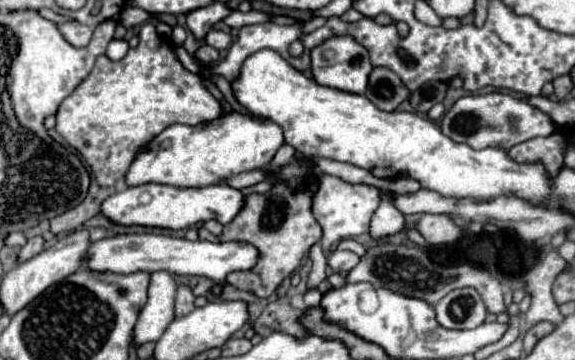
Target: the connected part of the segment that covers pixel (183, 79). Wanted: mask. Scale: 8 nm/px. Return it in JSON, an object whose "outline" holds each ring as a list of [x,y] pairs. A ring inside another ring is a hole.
{"outline":[[[144,23],[138,31],[138,45],[126,53],[120,61],[110,61],[106,55],[96,59],[92,73],[76,87],[76,91],[66,97],[56,113],[56,131],[82,155],[82,159],[90,165],[100,187],[112,187],[118,179],[122,179],[132,165],[136,153],[152,143],[152,139],[174,123],[198,125],[202,121],[216,119],[222,109],[220,103],[212,97],[212,93],[204,87],[200,75],[190,73],[178,59],[172,43],[160,37],[152,23]]]}

